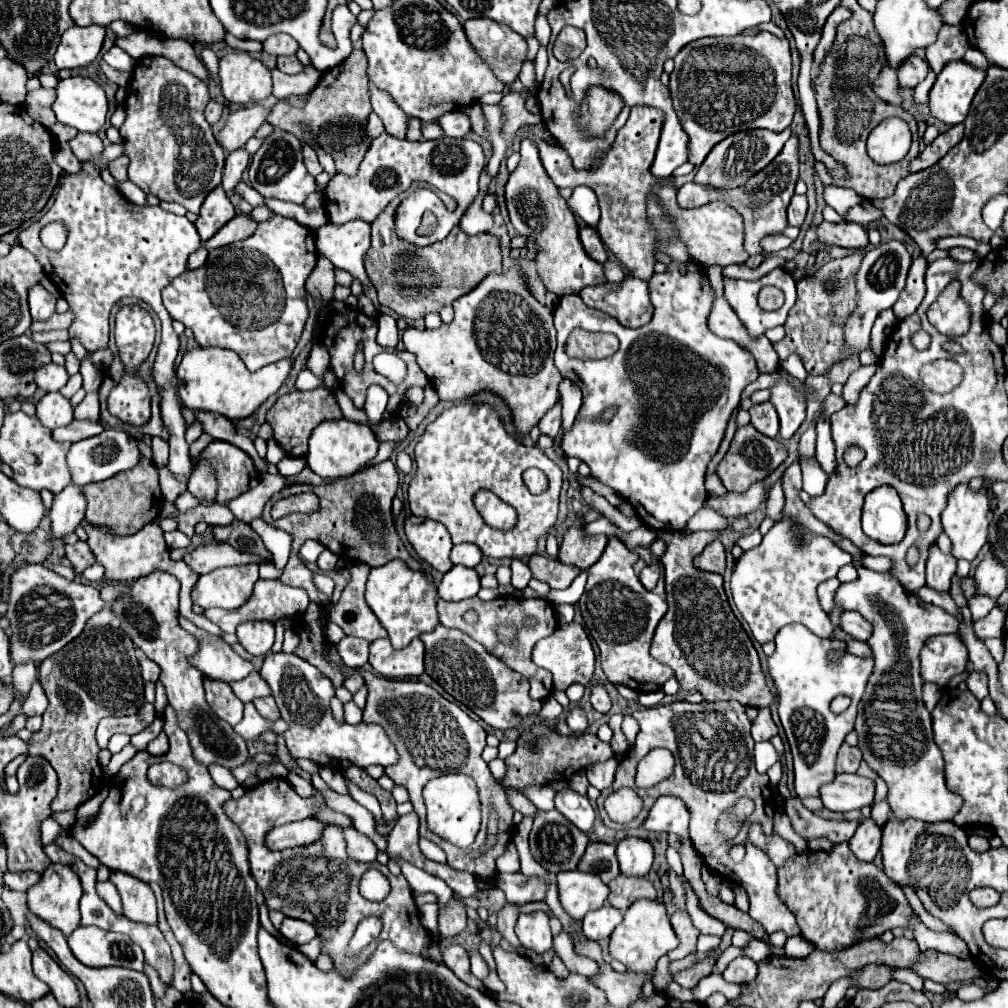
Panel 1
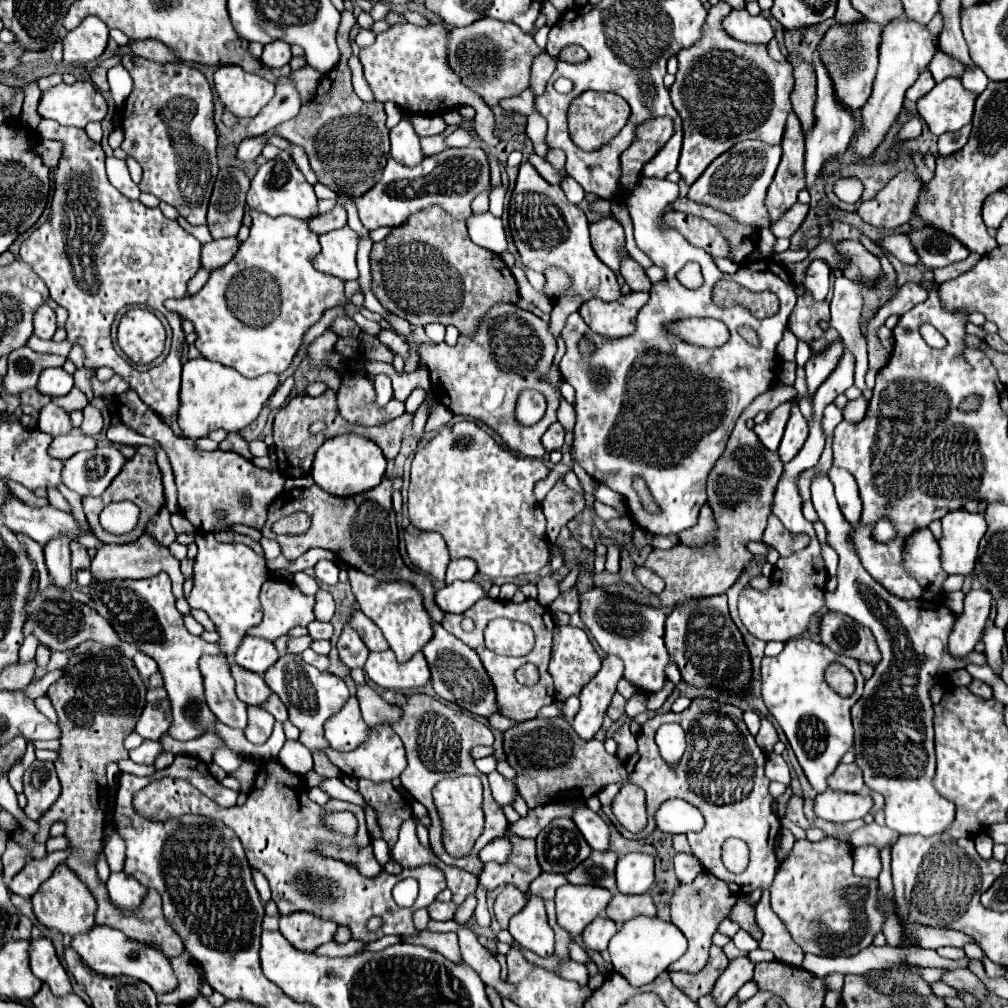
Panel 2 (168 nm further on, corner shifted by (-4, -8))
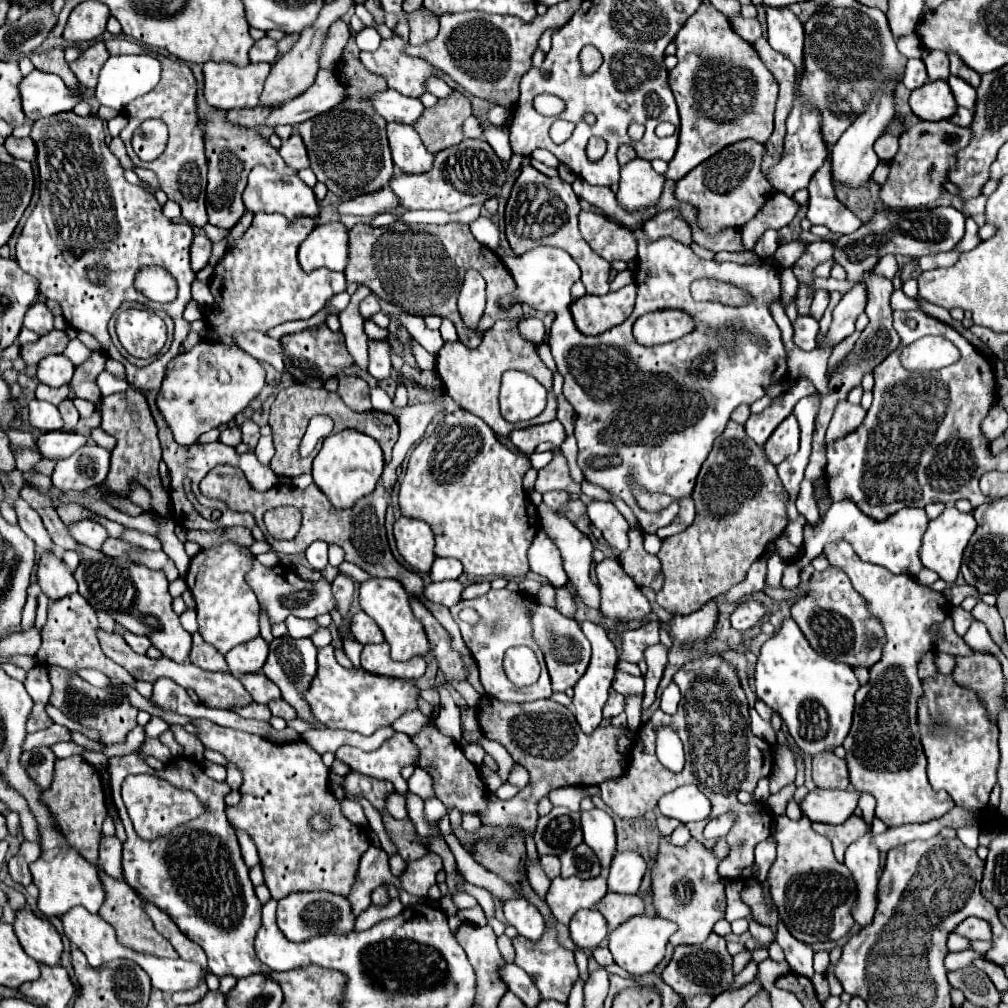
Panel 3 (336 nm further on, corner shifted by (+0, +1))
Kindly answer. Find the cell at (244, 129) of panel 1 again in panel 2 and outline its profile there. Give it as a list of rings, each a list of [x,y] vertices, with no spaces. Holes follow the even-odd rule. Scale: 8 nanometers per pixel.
[[[288,76],[280,78],[276,88],[278,88],[278,94],[248,124],[248,128],[246,128],[246,136],[248,138],[262,136],[264,132],[274,130],[278,124],[282,124],[286,120],[292,120],[298,114],[300,96],[298,96],[296,88],[292,86],[292,82],[288,80]]]

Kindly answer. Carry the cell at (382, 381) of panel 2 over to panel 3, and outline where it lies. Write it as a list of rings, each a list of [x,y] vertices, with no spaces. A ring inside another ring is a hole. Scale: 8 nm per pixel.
[[[390,339],[368,341],[368,373],[376,381],[384,381],[392,373],[392,345]]]

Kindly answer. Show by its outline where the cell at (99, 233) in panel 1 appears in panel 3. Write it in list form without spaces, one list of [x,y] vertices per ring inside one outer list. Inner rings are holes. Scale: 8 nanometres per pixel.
[[[62,111],[38,119],[32,125],[30,137],[36,143],[36,151],[38,151],[36,163],[40,173],[40,197],[16,243],[16,261],[20,269],[38,279],[38,291],[46,299],[54,299],[60,303],[64,311],[64,319],[76,331],[86,331],[94,335],[102,343],[104,355],[120,361],[126,367],[126,379],[132,387],[138,387],[140,391],[160,389],[168,361],[178,355],[182,341],[190,333],[190,323],[182,317],[182,311],[186,303],[192,299],[190,285],[196,279],[196,273],[190,269],[190,243],[194,237],[192,227],[188,223],[172,223],[170,219],[166,219],[154,195],[146,193],[142,187],[130,185],[124,179],[124,169],[120,167],[120,161],[110,153],[108,145],[104,143],[106,135],[104,135],[104,123],[100,113],[80,117],[74,111]],[[146,263],[156,263],[160,267],[166,267],[180,283],[178,297],[172,303],[156,305],[156,309],[162,309],[172,317],[176,331],[168,353],[160,355],[146,367],[136,367],[128,363],[128,359],[124,359],[120,351],[114,347],[107,328],[110,317],[122,303],[138,301],[138,297],[142,297],[138,295],[138,291],[134,291],[134,275],[138,267]]]

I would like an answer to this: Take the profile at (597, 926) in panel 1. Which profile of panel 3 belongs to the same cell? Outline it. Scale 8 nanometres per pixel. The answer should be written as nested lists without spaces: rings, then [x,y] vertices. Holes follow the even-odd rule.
[[[582,909],[570,921],[570,939],[580,949],[596,949],[608,935],[608,923],[596,909]]]

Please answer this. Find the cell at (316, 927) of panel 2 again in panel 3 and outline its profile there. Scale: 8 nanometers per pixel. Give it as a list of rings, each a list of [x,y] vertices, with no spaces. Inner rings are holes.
[[[310,891],[310,893],[292,893],[284,899],[278,901],[276,909],[276,919],[280,931],[290,939],[290,941],[306,941],[314,935],[326,935],[326,933],[336,933],[344,935],[354,929],[356,915],[352,913],[350,901],[344,895],[334,895],[328,891]]]

